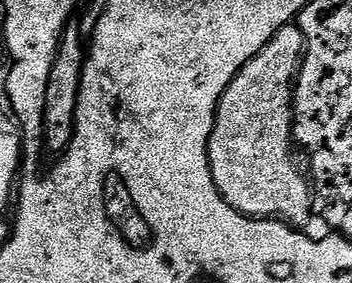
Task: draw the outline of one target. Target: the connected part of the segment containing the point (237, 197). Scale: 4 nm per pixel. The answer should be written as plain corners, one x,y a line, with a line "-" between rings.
297,22
284,25
271,37
268,45
264,45
262,52
252,61
248,61
248,65
244,65
244,69
228,85
228,89
223,93
221,101
218,102
218,115
214,119
214,132
210,135
210,172
214,174
214,184
217,185
223,199
239,211
241,215
251,219
277,219
293,227
294,230
301,231
312,241
320,241
321,239
327,239
331,235
332,229
327,223
323,223
321,219
312,214
312,187
308,182
307,176
303,172
302,176
298,172
297,165
294,164
296,147
292,142
292,100
294,98
298,68
302,66
302,57
305,50
306,38
302,36
302,28
298,26

